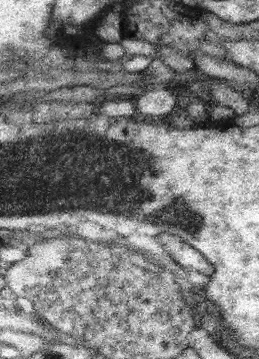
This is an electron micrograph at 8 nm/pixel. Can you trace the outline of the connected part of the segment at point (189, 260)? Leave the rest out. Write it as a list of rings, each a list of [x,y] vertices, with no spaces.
[[[168,232],[159,233],[160,243],[166,247],[166,251],[174,257],[174,261],[182,268],[187,267],[203,273],[209,277],[215,274],[215,267],[193,245],[188,245],[180,237]]]

